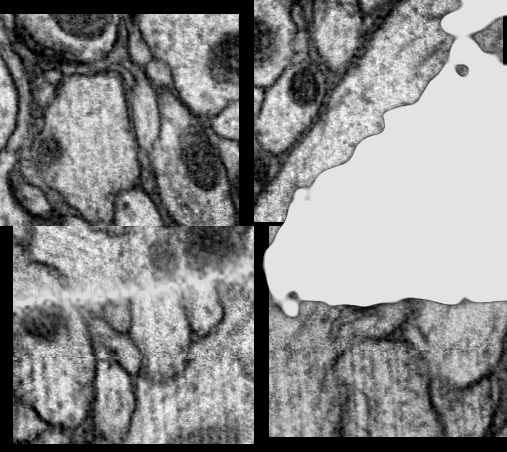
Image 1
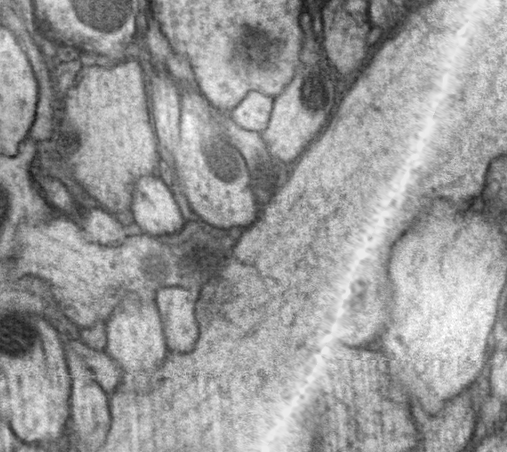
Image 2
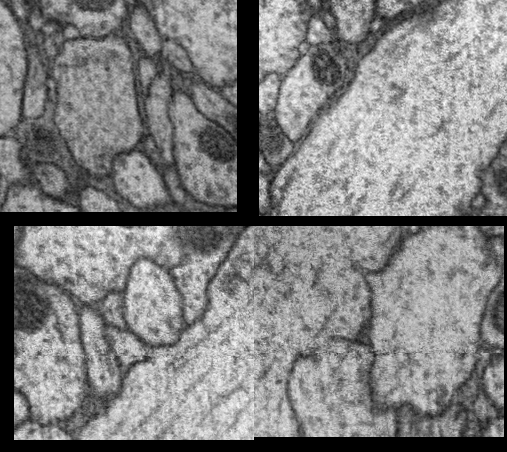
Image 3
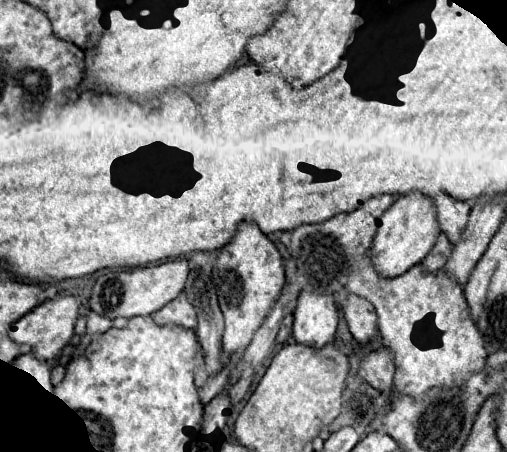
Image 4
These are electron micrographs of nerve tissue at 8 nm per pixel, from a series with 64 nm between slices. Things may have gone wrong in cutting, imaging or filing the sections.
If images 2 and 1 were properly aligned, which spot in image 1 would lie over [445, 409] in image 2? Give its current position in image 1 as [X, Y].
[464, 399]

